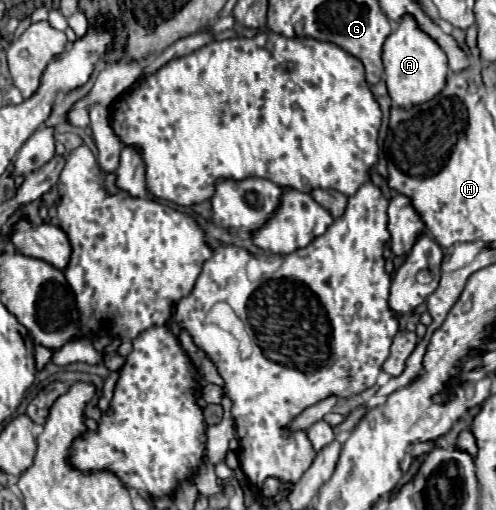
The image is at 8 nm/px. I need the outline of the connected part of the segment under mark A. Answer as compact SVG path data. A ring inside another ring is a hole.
M403 17L403 21L399 21L395 31L387 37L383 45L383 65L389 97L401 109L411 109L415 105L431 101L443 91L447 83L447 55L435 41L431 41L431 37L419 31L411 17Z

